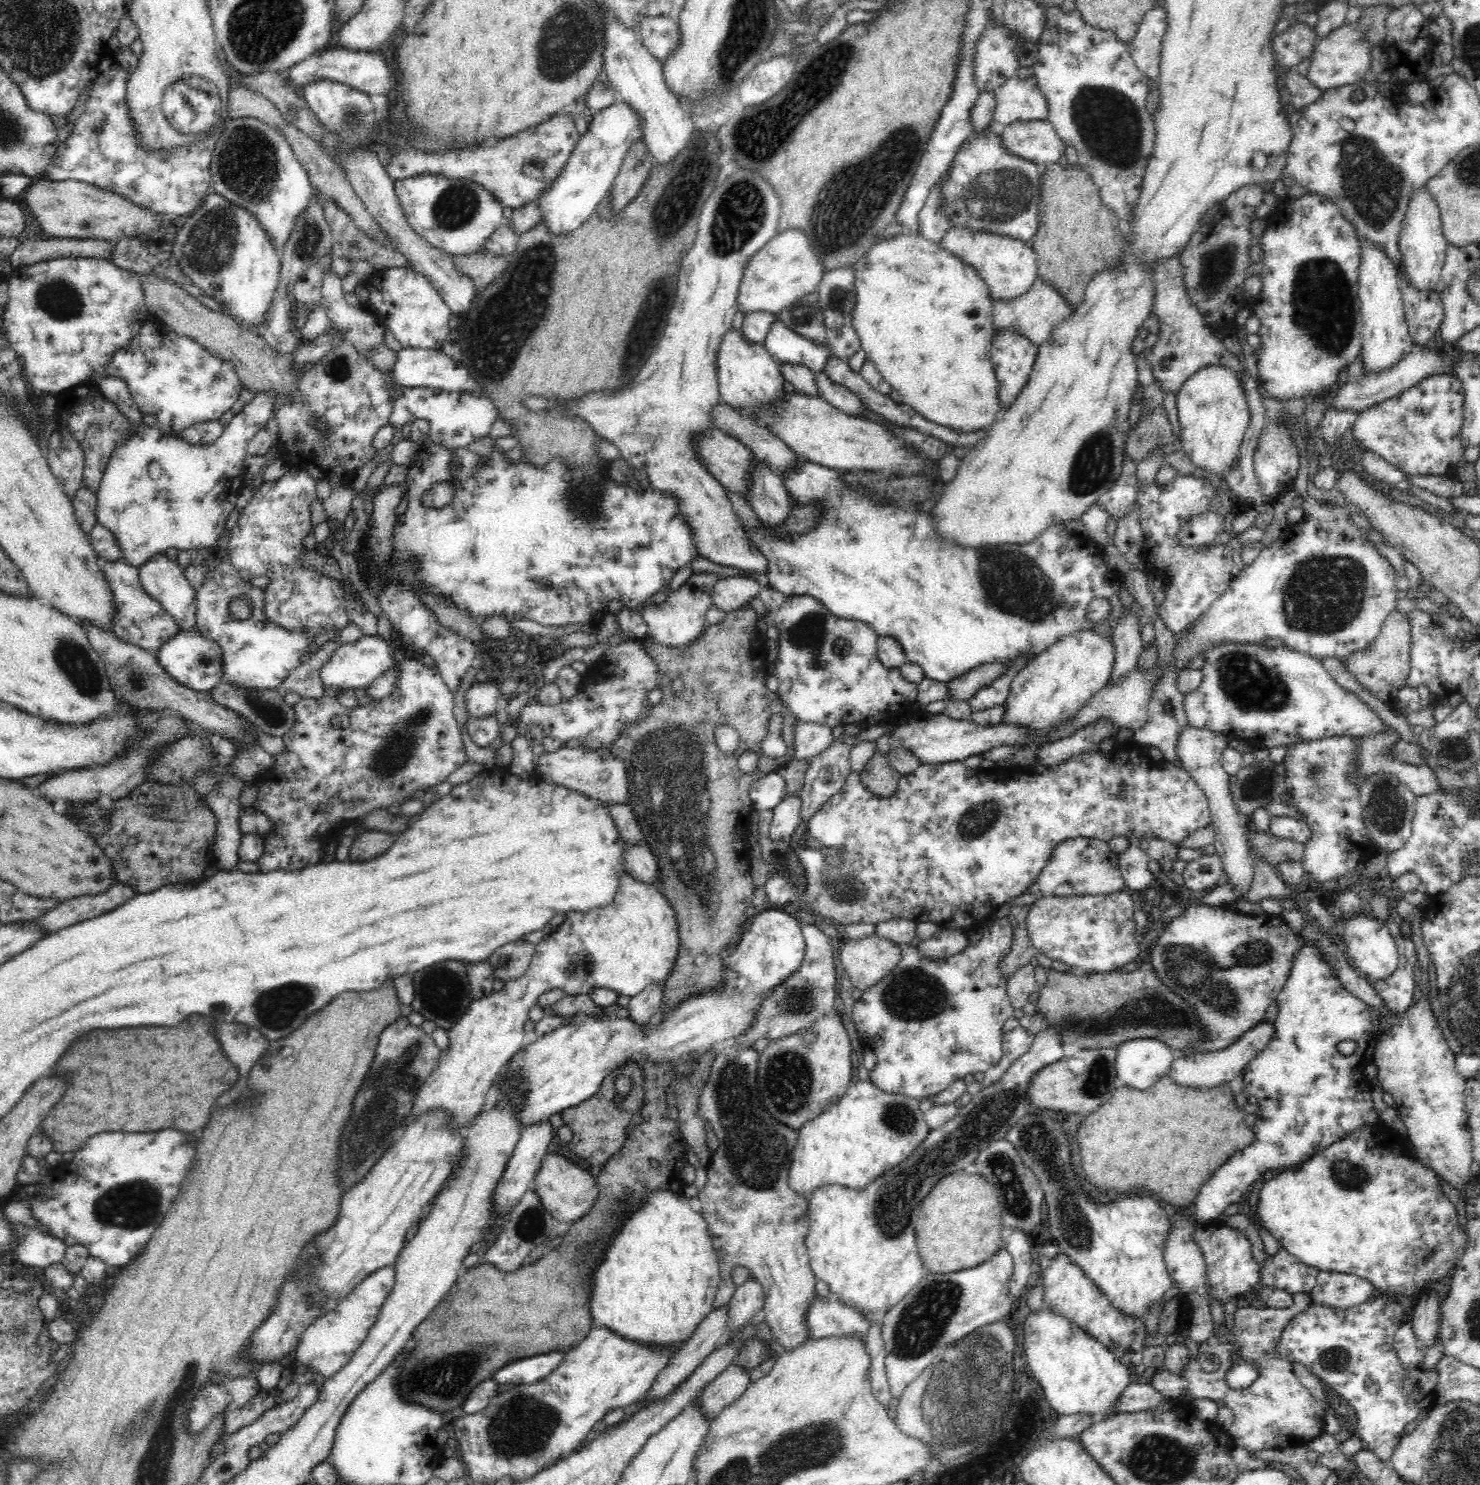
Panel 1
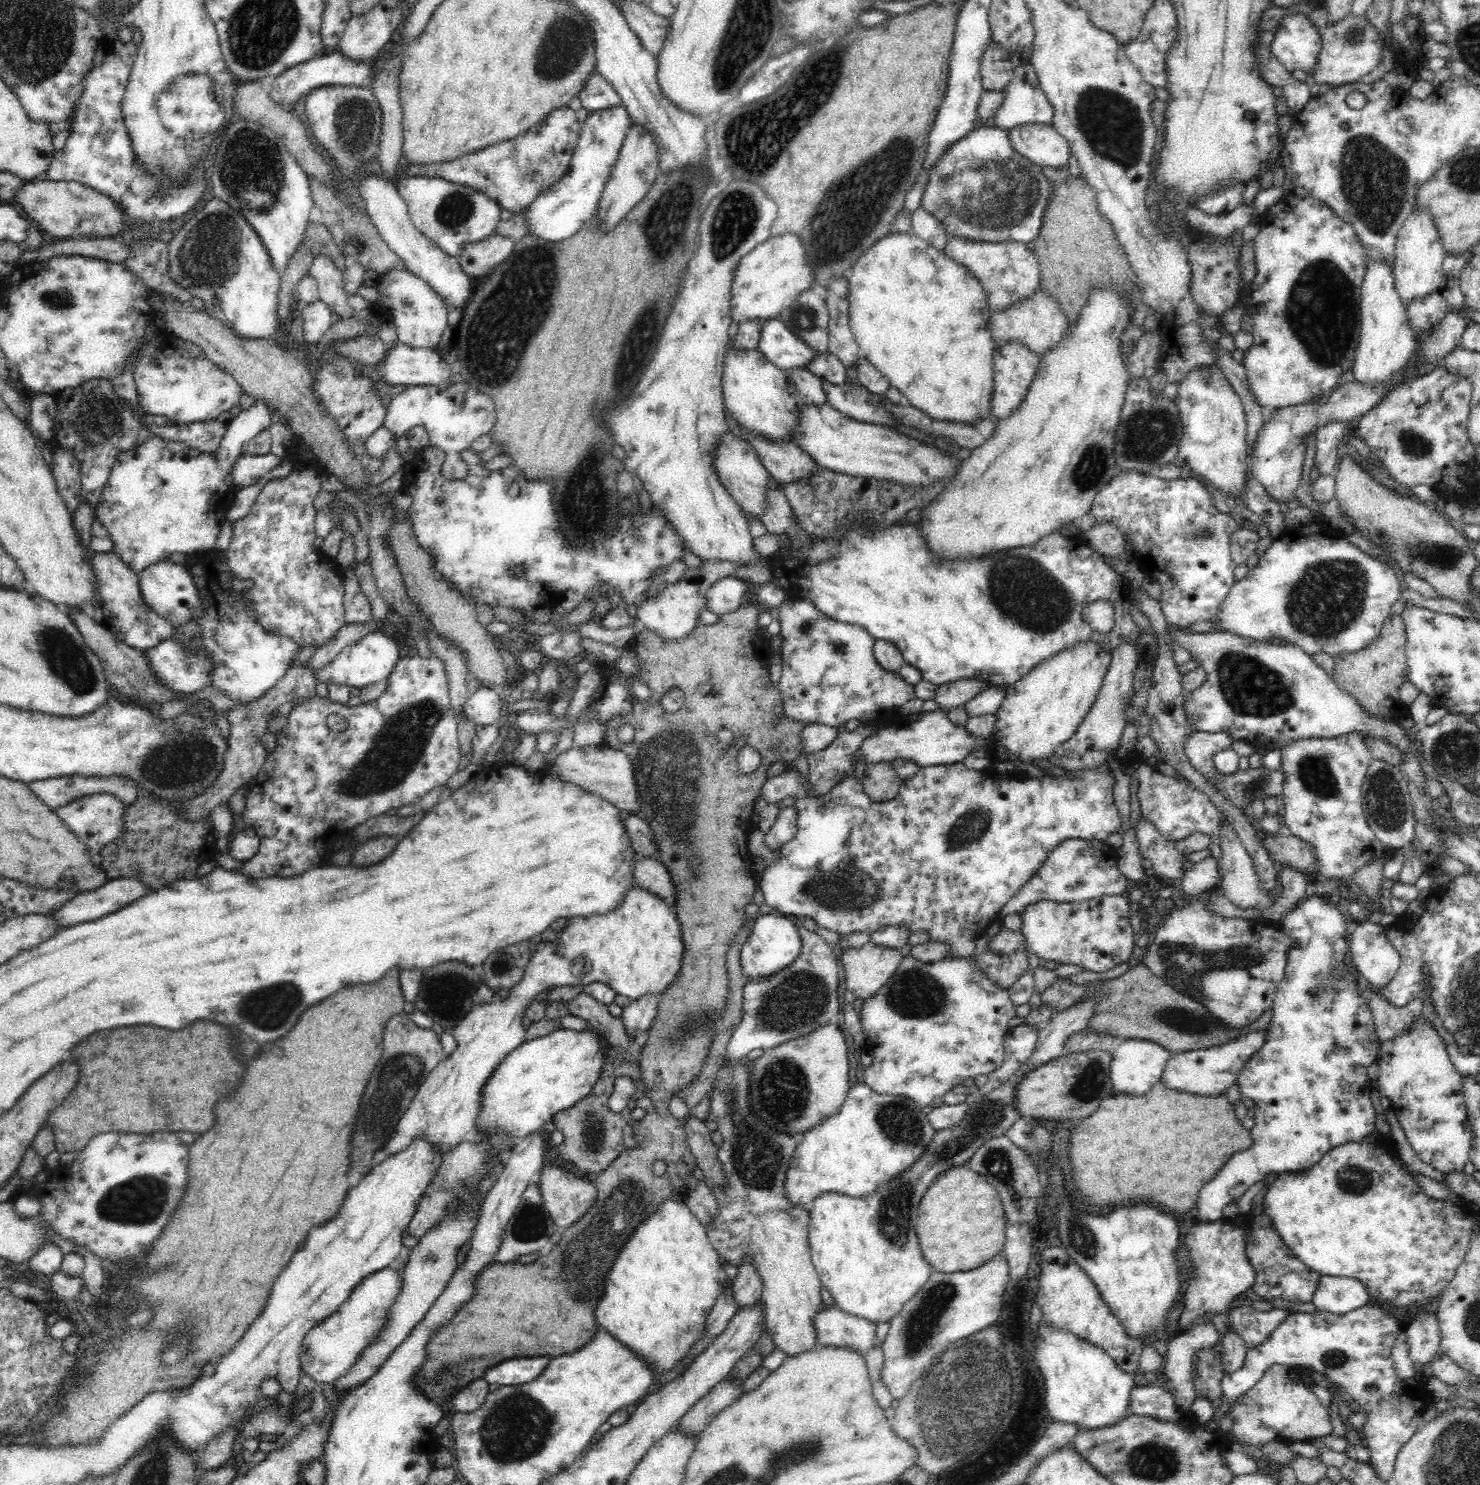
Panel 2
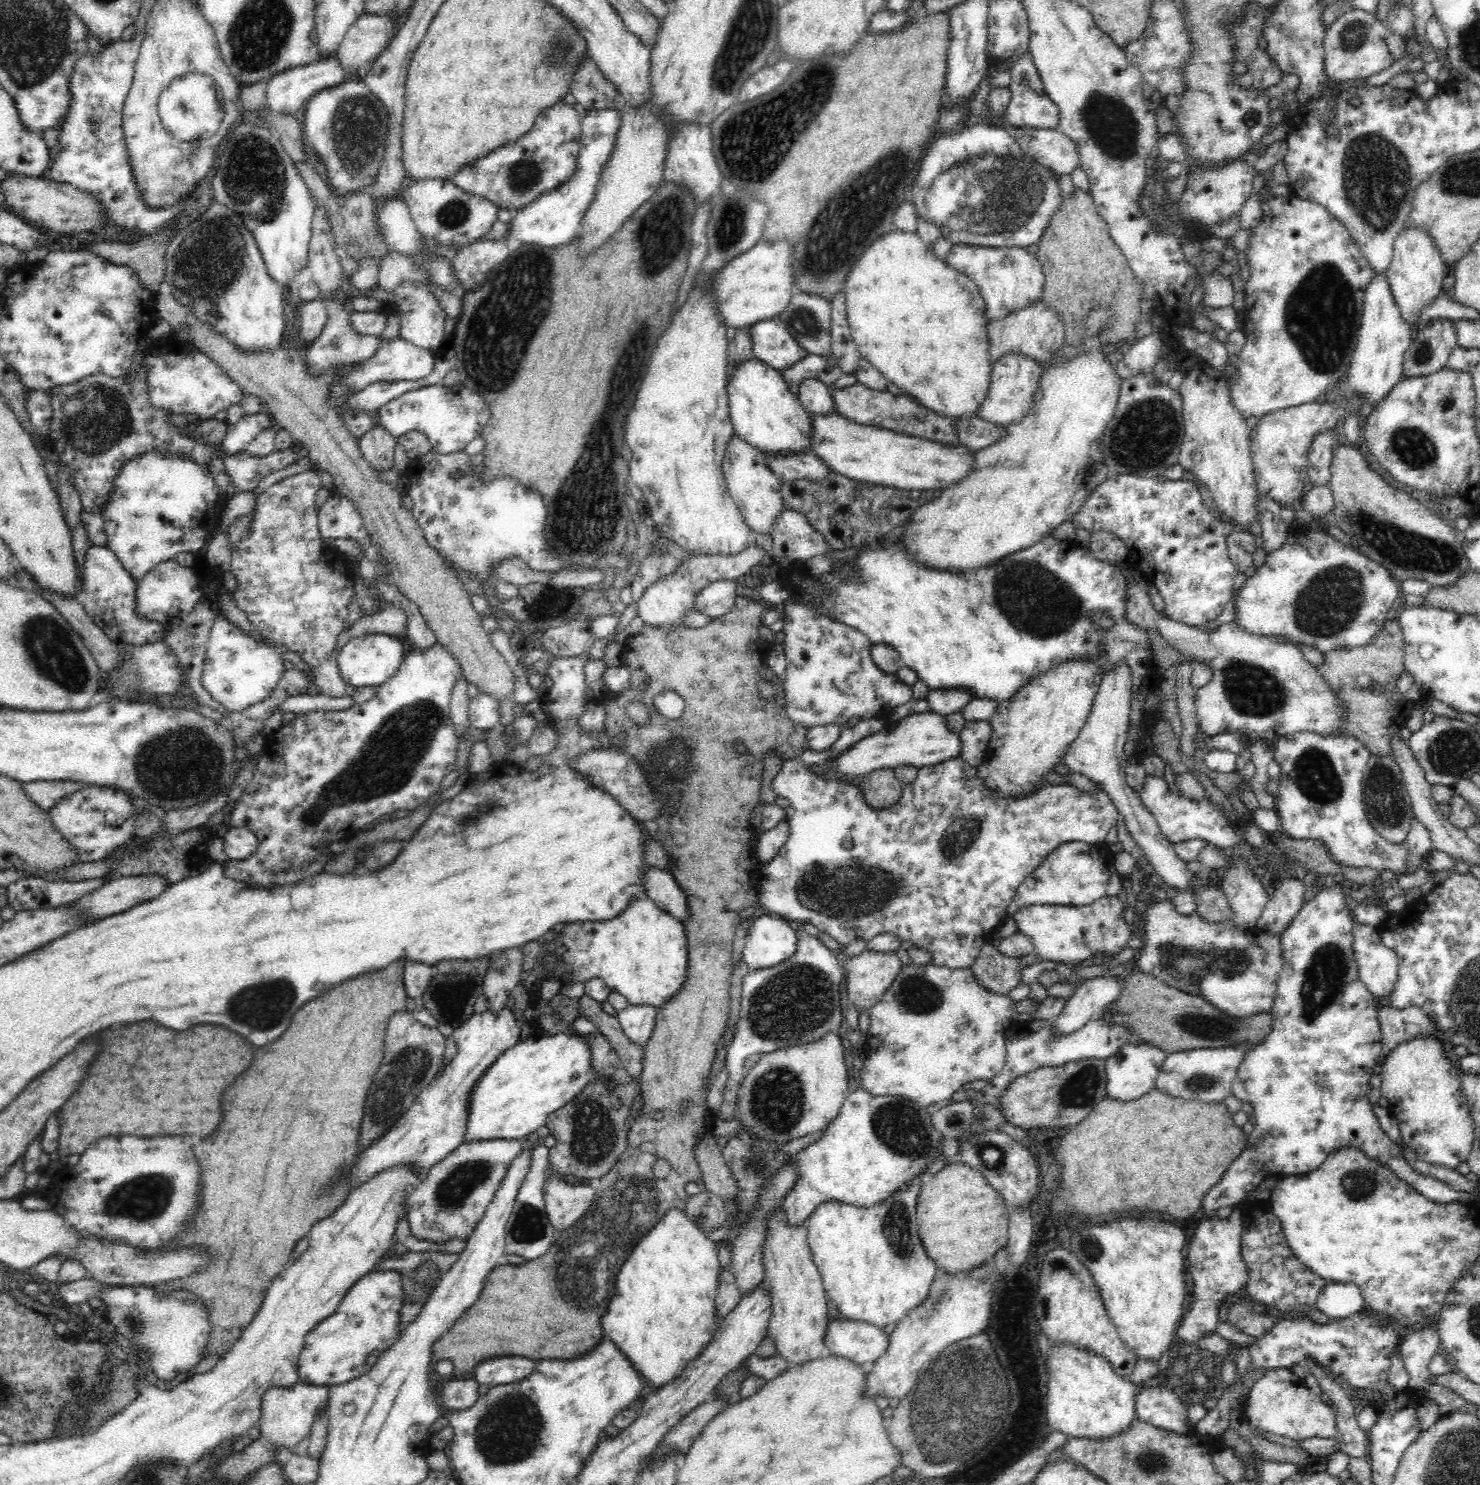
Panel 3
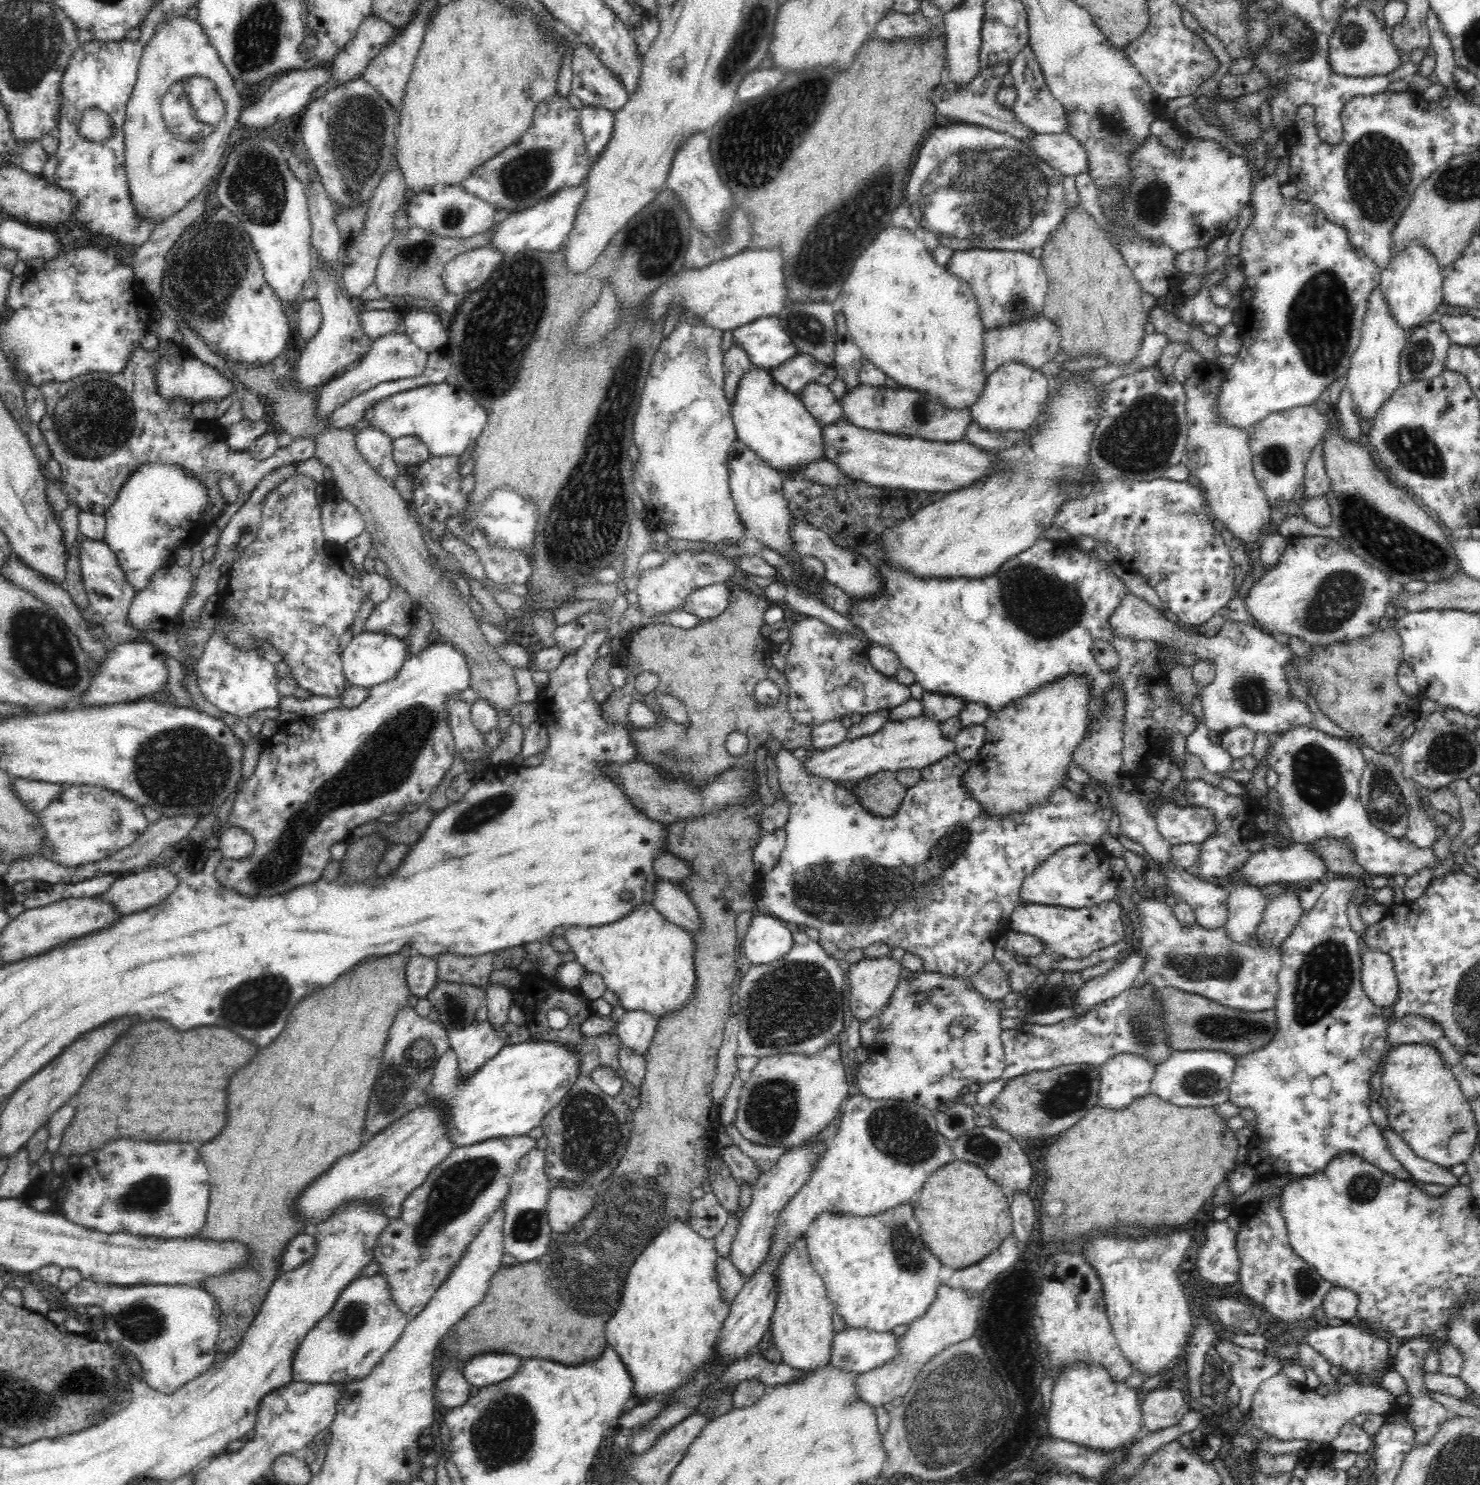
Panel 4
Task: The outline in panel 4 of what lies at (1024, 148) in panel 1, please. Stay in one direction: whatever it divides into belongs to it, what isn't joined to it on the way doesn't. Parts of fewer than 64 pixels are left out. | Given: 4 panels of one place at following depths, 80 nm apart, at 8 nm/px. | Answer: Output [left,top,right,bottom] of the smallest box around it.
[1027,133,1089,177]

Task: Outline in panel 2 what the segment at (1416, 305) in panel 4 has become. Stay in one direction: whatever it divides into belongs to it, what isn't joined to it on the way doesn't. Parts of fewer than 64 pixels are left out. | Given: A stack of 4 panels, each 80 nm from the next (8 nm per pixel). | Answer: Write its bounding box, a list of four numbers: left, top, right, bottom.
[1391,208,1447,310]

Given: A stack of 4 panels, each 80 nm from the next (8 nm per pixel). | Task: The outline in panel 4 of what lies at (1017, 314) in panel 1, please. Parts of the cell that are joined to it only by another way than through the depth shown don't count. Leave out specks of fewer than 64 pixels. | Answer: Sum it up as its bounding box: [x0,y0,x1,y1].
[982,315,1060,378]

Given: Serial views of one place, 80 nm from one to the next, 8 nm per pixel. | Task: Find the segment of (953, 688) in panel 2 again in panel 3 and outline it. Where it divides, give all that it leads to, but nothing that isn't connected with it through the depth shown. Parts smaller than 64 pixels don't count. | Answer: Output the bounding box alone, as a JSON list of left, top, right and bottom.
[924,689,974,717]

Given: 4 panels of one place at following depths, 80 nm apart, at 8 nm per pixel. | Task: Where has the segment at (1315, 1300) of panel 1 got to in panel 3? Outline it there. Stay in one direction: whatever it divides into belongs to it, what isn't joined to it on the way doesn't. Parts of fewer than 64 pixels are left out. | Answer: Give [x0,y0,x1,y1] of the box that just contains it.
[1317,1281,1363,1319]

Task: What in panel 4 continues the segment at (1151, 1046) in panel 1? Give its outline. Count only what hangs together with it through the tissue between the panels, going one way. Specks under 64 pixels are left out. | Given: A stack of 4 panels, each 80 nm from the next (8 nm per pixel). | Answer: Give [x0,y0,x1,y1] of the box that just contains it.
[1098,1053,1154,1111]

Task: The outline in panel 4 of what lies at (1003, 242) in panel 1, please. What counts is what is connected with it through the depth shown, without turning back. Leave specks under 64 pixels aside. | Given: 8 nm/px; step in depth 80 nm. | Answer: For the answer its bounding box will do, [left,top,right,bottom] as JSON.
[947,249,1049,332]

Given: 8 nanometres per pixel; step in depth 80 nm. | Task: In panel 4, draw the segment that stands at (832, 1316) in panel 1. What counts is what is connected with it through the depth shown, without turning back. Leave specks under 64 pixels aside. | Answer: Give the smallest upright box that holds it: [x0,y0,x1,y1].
[830,1327,900,1381]

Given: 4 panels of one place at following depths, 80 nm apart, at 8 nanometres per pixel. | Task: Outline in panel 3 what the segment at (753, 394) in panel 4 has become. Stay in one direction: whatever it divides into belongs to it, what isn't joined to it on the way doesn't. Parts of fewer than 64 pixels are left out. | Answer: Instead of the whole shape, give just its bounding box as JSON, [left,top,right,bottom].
[727,359,814,456]

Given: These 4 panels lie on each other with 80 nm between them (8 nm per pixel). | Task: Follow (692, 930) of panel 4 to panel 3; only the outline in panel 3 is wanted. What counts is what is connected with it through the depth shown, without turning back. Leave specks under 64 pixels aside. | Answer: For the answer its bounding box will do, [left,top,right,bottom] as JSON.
[644,867,691,924]

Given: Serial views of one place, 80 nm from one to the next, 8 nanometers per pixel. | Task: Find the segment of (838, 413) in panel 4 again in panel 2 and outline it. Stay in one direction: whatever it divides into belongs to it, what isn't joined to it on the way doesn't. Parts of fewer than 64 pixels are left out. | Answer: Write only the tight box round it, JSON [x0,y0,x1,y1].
[787,367,828,408]

